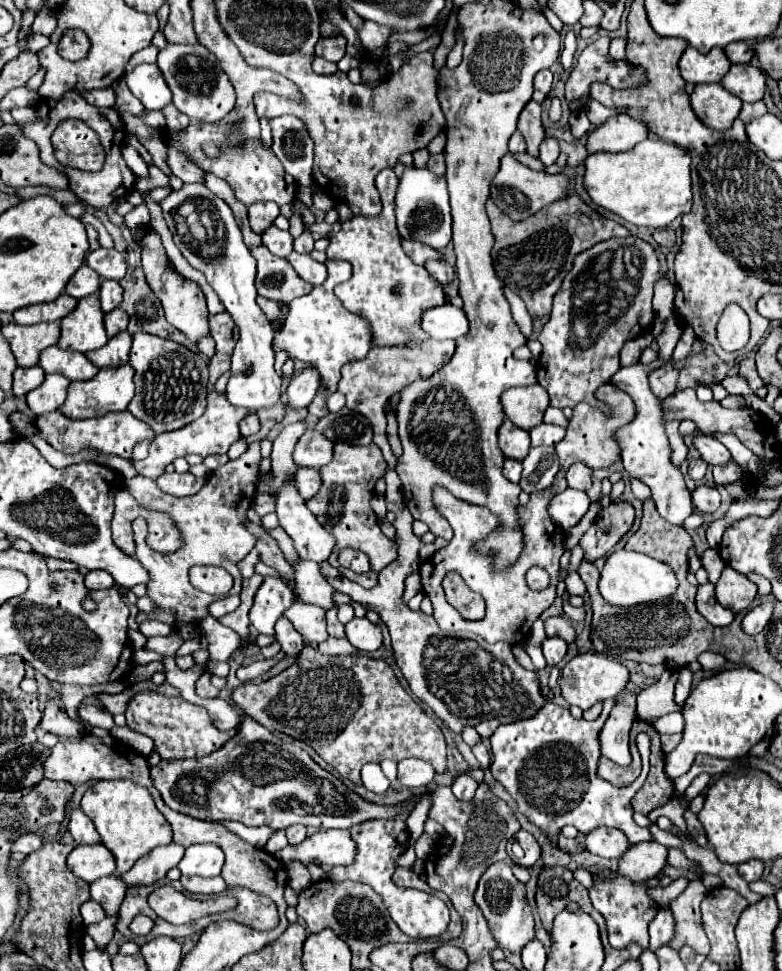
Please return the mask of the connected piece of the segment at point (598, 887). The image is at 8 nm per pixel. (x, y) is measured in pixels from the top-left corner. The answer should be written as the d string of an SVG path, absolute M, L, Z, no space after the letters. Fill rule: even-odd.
M611 875L613 881L609 883L601 883L595 881L595 887L589 889L591 895L591 903L593 907L605 917L607 921L607 931L609 931L609 943L615 949L625 949L631 943L637 943L643 951L649 949L649 935L647 935L647 925L649 919L653 919L653 915L657 913L657 903L645 893L645 885L635 887L629 879L625 877L617 877Z

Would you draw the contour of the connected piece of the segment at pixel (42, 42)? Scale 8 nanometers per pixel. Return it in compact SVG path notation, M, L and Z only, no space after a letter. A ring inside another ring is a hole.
M34 34L30 36L28 40L28 47L30 52L38 53L41 49L48 46L50 44L49 37L44 36L42 34Z

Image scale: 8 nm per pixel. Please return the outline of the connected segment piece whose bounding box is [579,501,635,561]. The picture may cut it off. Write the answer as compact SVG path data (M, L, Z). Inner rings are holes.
M611 503L599 511L589 531L581 537L579 545L585 549L585 561L605 557L611 547L631 529L635 521L635 509L625 503Z

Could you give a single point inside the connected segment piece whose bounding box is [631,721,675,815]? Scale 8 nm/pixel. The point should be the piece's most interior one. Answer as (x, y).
(658, 789)

